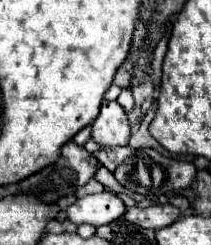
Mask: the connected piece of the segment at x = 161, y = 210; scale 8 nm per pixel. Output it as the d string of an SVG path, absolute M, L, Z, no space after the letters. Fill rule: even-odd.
M155 205L155 207L131 207L125 213L125 219L129 223L135 223L139 227L149 229L161 229L169 227L181 217L181 211L175 205Z

